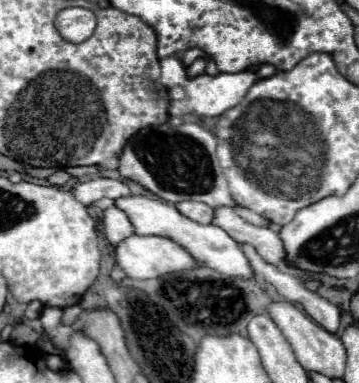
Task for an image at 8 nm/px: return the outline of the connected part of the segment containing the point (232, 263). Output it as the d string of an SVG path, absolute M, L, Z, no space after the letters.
M123 196L123 198L115 200L115 206L127 214L127 218L131 220L131 224L135 228L135 234L171 238L177 244L181 244L185 250L189 250L191 256L195 260L199 260L203 266L209 266L209 268L213 268L221 274L251 278L253 270L251 270L245 254L241 252L241 246L219 226L197 224L197 222L185 218L173 204L161 202L161 200L155 200L155 198L145 198L145 196Z

